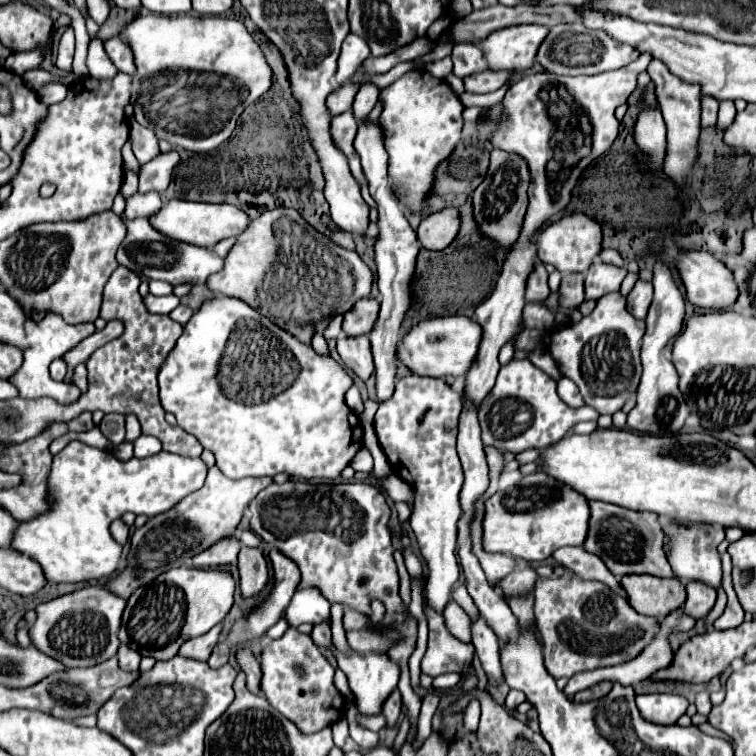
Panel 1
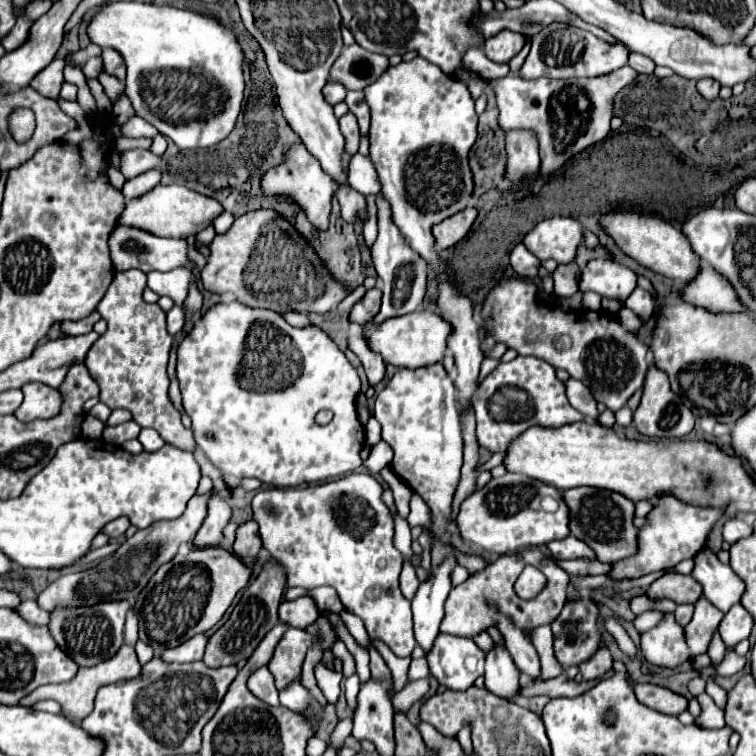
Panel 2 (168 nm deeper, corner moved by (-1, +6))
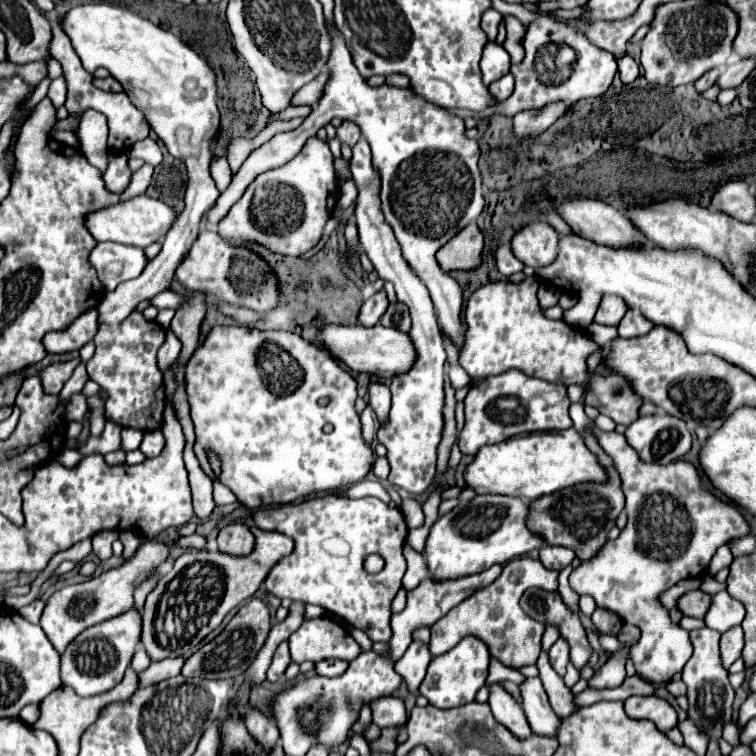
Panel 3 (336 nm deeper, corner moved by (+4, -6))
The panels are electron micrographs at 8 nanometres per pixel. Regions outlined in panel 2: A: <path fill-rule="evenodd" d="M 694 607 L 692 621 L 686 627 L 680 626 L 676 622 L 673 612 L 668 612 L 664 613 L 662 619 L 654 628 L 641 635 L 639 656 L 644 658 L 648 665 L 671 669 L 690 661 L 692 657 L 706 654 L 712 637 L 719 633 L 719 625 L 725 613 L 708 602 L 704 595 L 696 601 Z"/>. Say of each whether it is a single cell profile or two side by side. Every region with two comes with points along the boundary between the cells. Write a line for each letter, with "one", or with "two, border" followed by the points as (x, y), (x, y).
A: two, border (685, 627), (686, 647), (691, 657)

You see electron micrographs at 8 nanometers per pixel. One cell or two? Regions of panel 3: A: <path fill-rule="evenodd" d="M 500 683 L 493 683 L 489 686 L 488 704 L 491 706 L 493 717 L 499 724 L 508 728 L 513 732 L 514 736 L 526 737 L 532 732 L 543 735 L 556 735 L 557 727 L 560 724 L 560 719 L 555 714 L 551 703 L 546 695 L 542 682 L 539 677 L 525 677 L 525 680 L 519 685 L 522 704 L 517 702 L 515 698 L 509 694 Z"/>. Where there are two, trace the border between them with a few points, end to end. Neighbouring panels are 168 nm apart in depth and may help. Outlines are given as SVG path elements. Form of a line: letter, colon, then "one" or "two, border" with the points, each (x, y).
A: two, border (522, 704), (522, 710), (532, 731)

